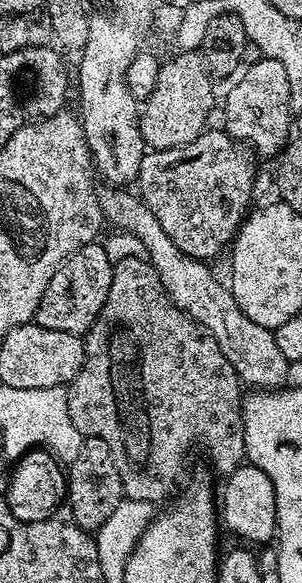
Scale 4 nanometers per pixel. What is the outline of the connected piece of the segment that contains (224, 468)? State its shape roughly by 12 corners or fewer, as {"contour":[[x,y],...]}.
{"contour":[[150,261],[115,263],[67,389],[124,498],[207,448],[244,464],[245,389]]}

